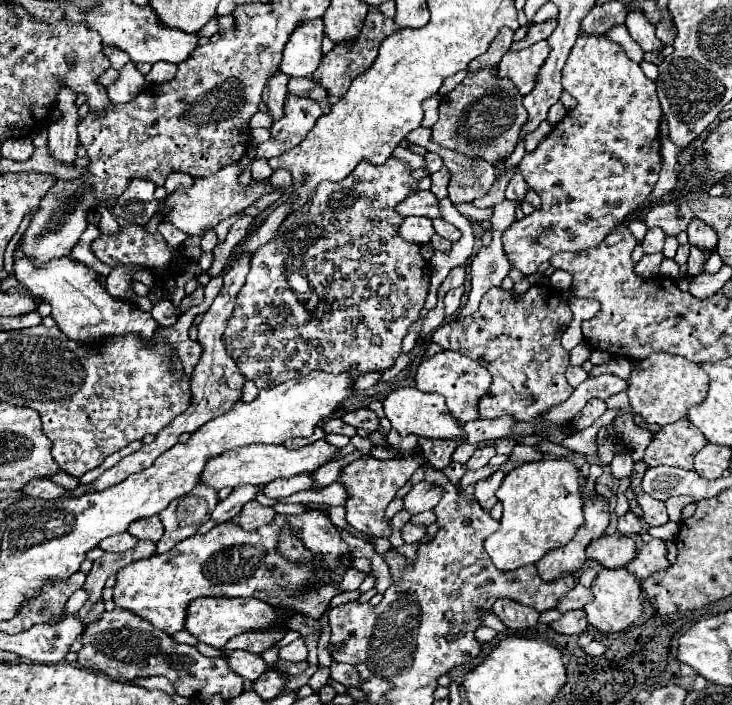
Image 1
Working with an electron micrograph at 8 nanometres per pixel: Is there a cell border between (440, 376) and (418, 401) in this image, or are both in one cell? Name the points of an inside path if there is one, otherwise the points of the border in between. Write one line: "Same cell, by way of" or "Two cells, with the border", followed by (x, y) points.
Two cells, with the border (413, 384), (422, 392), (433, 392), (443, 396), (448, 412), (458, 422), (461, 422), (462, 426)

